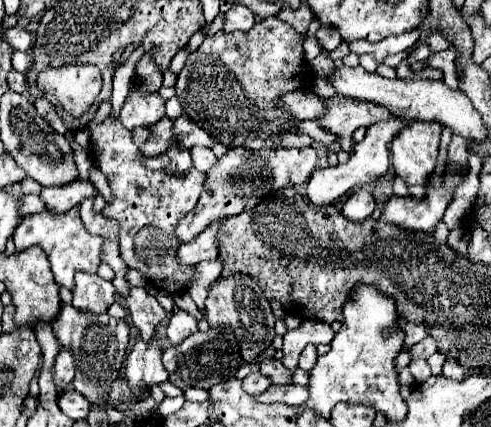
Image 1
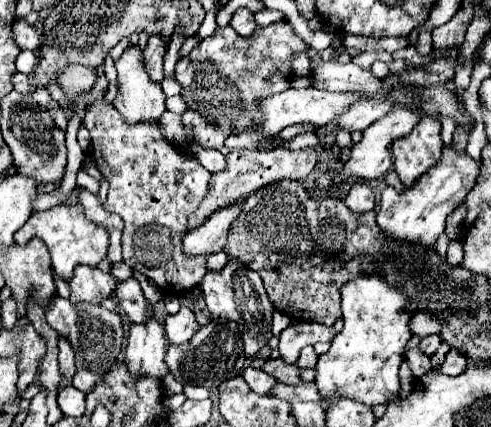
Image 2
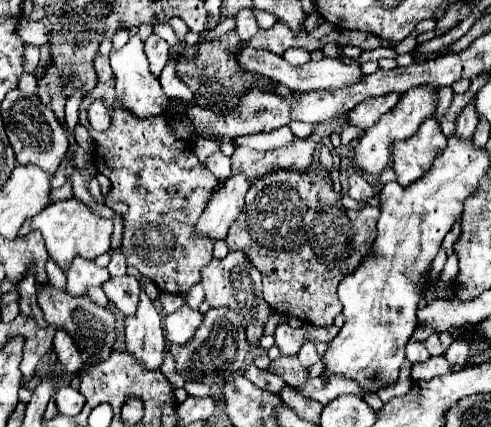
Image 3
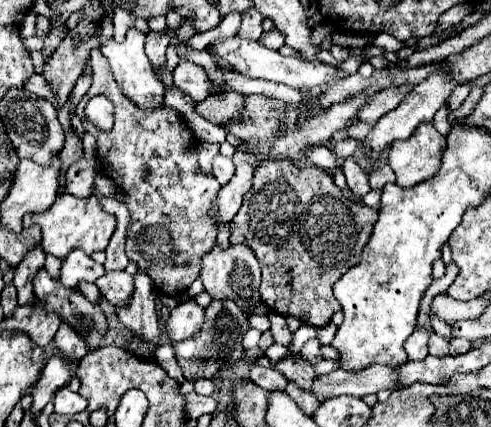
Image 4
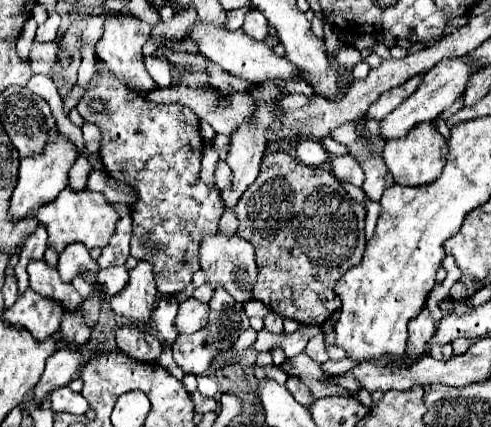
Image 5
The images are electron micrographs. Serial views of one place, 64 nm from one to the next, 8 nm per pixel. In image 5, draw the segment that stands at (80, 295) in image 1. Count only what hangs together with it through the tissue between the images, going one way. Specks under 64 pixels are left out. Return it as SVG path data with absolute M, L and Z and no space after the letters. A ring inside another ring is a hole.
M70 244L62 254L58 262L58 274L64 282L72 282L76 276L82 274L98 274L100 266L96 260L90 258L88 250L82 244Z

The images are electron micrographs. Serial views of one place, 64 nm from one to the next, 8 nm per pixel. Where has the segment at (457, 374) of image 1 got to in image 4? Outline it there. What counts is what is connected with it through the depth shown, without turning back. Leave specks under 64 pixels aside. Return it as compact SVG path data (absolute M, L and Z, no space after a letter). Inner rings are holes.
M452 338L450 340L450 356L458 356L458 354L466 354L472 348L472 344L464 338Z

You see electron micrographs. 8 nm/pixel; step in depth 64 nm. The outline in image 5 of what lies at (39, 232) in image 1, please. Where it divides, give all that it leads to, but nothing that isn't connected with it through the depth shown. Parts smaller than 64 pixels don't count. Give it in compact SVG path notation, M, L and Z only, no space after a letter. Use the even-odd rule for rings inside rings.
M70 188L60 192L60 196L52 204L44 204L44 208L38 208L36 212L30 212L28 216L44 224L48 232L48 246L54 248L58 254L68 244L74 244L74 242L84 244L88 250L104 248L108 240L112 238L112 234L116 232L116 222L118 222L116 210L110 206L110 202L102 194L90 192L90 190L72 192Z

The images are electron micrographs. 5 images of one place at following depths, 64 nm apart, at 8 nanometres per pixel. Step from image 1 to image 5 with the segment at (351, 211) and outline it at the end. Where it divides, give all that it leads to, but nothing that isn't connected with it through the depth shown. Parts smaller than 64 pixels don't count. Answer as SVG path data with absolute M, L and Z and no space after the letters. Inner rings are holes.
M334 156L330 166L332 166L332 172L338 180L348 180L350 184L362 188L364 172L354 156Z

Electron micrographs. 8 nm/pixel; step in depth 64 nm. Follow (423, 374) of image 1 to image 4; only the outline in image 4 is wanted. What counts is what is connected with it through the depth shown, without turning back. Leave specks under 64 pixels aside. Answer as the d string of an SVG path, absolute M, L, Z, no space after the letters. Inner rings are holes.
M414 330L414 334L404 344L408 360L424 360L428 356L428 348L426 348L428 338L430 334L426 330Z

